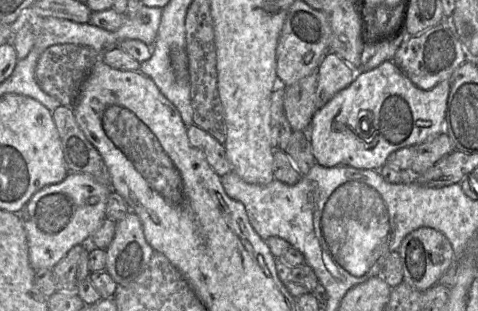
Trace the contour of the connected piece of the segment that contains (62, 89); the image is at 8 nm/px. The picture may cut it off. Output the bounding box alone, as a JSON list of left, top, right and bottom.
[35,45,101,108]

